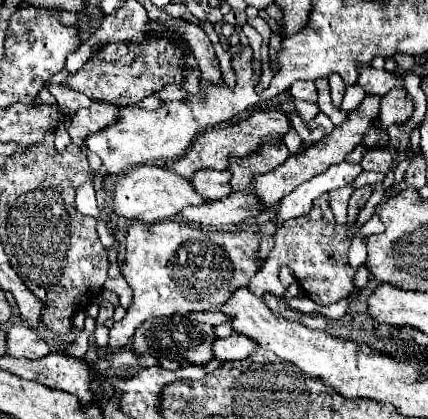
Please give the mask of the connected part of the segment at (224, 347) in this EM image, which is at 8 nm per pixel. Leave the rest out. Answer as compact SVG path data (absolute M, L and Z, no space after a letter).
M234 333L226 339L218 339L214 343L214 357L220 361L240 361L250 357L250 353L258 349L258 345L254 341L248 341L248 337Z

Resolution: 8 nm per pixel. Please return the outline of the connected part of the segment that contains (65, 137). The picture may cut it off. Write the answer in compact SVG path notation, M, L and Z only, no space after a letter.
M60 123L58 125L58 129L56 129L56 135L54 135L56 139L54 139L54 147L58 149L58 151L62 151L68 143L70 143L70 135L68 135L68 131L66 131L66 127L64 127L64 123Z

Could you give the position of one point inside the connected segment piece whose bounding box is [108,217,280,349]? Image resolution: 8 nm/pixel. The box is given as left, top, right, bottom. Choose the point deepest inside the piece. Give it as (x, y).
(173, 269)

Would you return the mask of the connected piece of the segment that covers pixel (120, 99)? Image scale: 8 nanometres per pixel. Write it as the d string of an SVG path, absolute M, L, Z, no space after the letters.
M146 35L140 43L108 43L100 47L92 59L64 83L94 101L106 101L112 105L134 105L136 101L160 91L166 85L182 87L184 83L184 51L178 41L164 35Z

